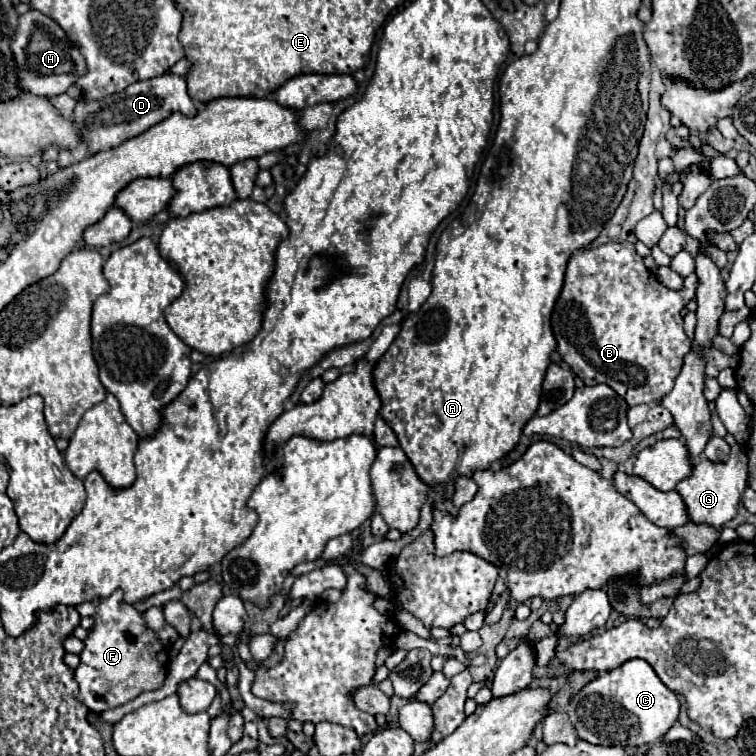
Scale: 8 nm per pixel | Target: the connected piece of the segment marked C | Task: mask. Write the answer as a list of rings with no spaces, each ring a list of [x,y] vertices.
[[[630,659],[584,685],[566,707],[580,739],[594,745],[644,747],[660,741],[680,713],[678,695],[668,689],[644,659]]]

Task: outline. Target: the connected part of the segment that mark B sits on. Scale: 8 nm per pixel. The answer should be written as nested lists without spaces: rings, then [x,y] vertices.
[[[612,241],[596,249],[580,249],[568,261],[564,289],[552,313],[552,329],[558,341],[558,353],[574,371],[574,375],[578,375],[586,385],[610,383],[610,387],[624,397],[630,407],[640,403],[658,403],[672,391],[684,353],[690,349],[690,339],[684,333],[680,309],[692,299],[694,291],[694,273],[678,291],[664,287],[658,277],[646,269],[642,257],[628,241]]]

